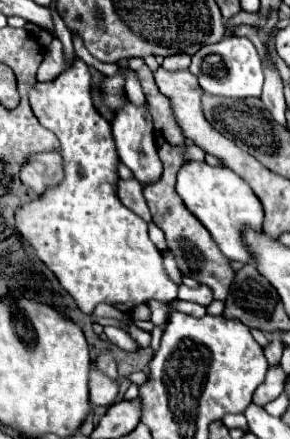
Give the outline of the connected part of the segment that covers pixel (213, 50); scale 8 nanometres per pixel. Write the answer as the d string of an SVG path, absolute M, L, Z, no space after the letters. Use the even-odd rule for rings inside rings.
M229 37L221 43L205 45L193 55L193 63L189 71L199 79L199 85L205 93L219 95L219 97L259 97L263 87L261 75L261 59L255 45L247 37Z

